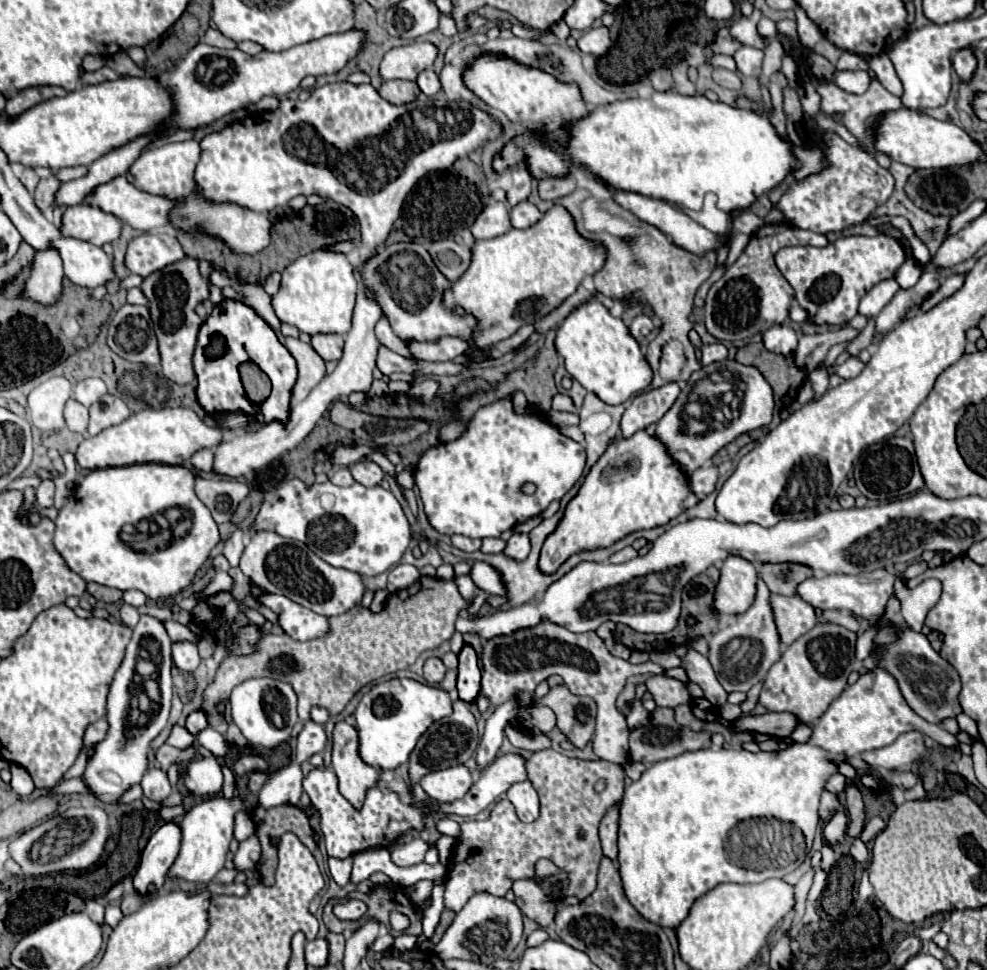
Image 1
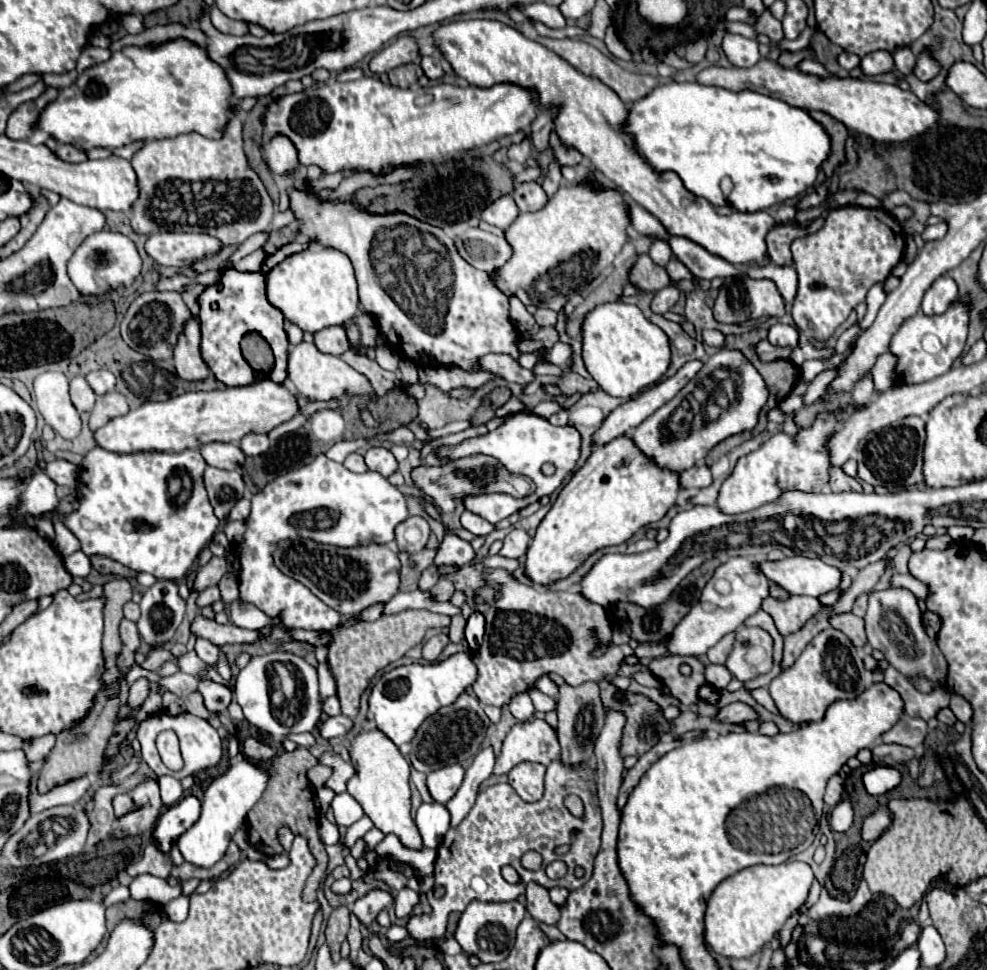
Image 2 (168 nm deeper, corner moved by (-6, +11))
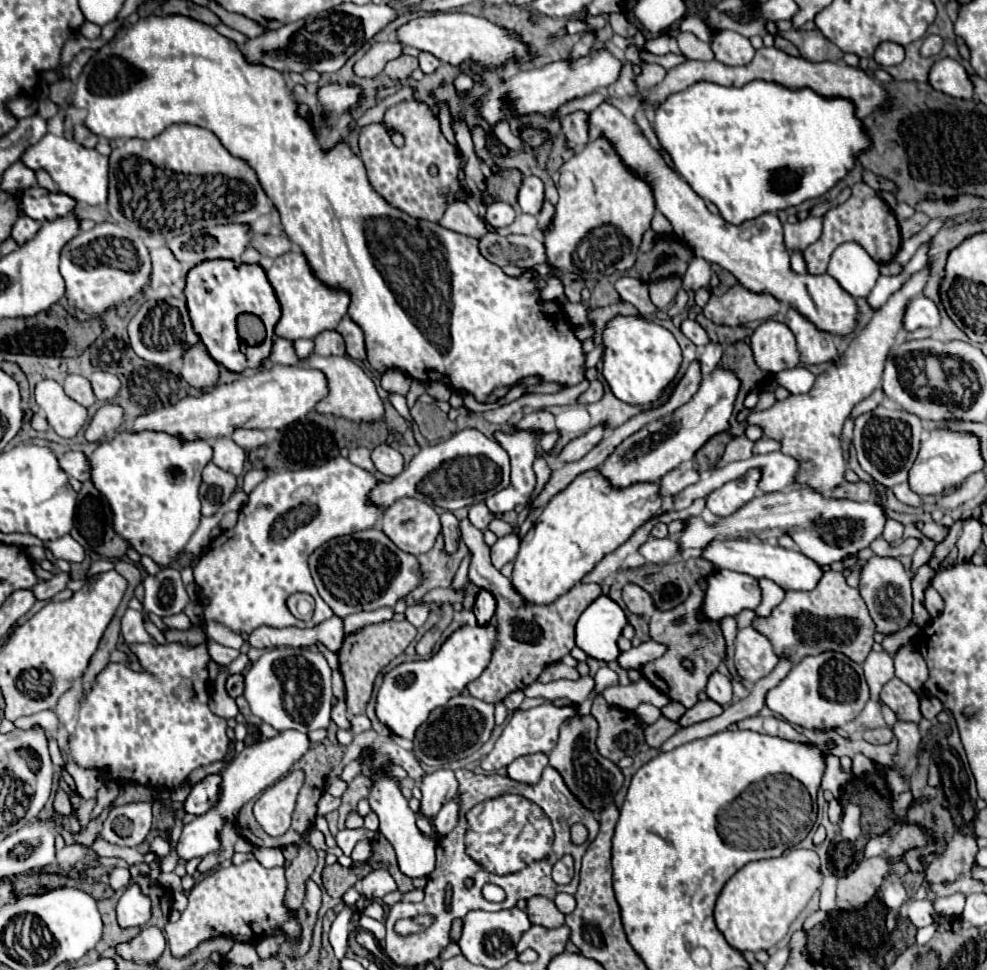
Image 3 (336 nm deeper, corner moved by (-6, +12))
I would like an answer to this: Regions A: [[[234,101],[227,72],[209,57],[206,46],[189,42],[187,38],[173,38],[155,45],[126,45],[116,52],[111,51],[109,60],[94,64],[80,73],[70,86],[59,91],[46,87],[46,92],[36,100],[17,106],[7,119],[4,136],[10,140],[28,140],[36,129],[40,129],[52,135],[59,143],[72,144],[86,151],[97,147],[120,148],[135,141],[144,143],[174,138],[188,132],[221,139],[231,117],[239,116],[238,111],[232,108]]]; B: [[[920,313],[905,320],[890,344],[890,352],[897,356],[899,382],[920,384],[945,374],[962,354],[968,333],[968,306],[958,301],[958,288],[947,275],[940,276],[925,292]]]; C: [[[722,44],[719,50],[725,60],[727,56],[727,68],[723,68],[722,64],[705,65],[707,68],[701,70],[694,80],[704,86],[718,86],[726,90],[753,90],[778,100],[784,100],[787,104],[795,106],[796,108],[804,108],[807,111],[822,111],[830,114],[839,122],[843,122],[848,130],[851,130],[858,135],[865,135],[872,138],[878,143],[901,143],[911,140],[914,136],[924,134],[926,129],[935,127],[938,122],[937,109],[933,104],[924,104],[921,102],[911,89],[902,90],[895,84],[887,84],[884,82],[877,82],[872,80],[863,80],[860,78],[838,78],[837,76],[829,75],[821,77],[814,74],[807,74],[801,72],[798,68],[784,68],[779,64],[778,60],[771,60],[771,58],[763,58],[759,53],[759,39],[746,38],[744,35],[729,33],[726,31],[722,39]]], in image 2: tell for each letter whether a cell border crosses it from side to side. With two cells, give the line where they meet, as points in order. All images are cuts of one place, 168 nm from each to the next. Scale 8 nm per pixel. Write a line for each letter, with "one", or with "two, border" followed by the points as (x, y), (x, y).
A: two, border (58, 91), (56, 97), (39, 114), (35, 123), (36, 128)
B: two, border (957, 301), (940, 314), (927, 315), (920, 312)
C: two, border (762, 57), (746, 68), (737, 67), (732, 64), (729, 65)

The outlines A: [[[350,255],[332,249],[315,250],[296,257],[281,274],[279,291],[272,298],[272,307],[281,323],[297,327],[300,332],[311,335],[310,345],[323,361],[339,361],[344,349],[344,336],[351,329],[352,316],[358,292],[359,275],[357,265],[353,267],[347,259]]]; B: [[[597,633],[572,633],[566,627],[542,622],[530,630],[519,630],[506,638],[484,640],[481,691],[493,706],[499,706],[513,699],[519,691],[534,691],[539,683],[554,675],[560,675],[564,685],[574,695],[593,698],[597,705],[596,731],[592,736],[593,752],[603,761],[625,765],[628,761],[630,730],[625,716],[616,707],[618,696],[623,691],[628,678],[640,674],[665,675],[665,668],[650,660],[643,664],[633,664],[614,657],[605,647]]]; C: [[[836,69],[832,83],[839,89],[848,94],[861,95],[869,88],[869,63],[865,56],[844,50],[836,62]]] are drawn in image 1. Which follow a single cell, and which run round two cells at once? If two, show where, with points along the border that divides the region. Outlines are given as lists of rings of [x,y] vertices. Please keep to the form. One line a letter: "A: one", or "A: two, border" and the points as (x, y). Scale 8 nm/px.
A: two, border (311, 336), (316, 332), (337, 333), (343, 336)
B: one
C: two, border (837, 70), (852, 69), (866, 70)

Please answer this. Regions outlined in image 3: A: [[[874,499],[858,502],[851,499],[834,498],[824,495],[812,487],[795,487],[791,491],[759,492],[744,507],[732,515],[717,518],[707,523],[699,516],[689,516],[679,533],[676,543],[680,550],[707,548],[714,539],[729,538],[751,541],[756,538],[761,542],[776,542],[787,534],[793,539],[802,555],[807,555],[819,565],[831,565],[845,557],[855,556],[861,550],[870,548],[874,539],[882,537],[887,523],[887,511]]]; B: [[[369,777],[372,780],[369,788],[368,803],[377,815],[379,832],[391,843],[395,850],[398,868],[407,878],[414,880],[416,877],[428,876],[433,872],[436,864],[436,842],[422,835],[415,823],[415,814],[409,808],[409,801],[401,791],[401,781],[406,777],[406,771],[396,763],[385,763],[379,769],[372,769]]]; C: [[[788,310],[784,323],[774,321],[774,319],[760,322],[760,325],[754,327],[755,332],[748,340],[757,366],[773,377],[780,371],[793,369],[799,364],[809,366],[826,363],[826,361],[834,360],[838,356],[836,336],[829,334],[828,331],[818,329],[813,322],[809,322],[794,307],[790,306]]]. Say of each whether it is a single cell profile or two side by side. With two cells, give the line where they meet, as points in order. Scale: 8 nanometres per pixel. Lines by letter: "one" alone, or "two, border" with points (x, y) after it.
A: one
B: one
C: two, border (785, 322), (794, 336), (800, 363)

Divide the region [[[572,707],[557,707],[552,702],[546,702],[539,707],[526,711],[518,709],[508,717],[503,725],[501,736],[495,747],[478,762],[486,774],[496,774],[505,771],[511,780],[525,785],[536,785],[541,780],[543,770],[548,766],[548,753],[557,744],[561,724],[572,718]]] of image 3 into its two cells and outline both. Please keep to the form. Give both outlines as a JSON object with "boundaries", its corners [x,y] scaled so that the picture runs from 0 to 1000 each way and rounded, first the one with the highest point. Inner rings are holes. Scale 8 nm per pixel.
{"boundaries":[[[[553,724],[533,733],[528,731],[521,733],[510,747],[511,751],[502,770],[484,786],[484,789],[492,798],[503,798],[513,793],[519,785],[526,780],[541,776],[558,776],[564,767],[568,746],[580,740],[581,736],[580,729],[564,729],[559,724]]],[[[541,776],[522,782],[511,795],[518,804],[540,810],[548,804],[550,794],[555,787],[555,777]]]]}

